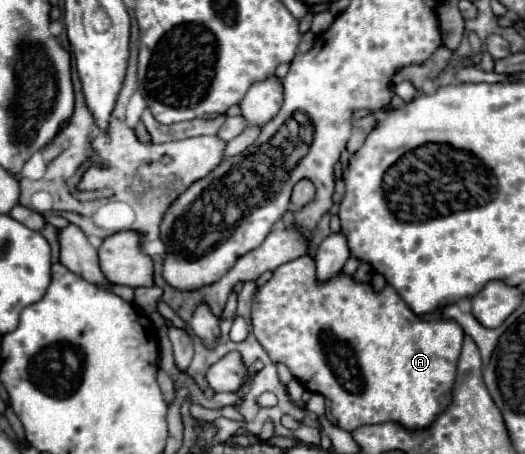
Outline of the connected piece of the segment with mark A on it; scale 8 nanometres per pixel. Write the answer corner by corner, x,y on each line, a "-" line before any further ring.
307,255
293,259
281,267
277,267
273,271
273,277
255,293
253,305
251,305
251,317
253,317
253,333
257,337
257,341
263,345
263,349
269,353
269,357
275,363
285,363
289,367
289,371
293,373
293,377
297,381
301,381
301,385
305,389
309,389
311,393
321,393
325,399
331,401
331,415
337,419
337,425
349,433
353,433
353,429
361,427
361,425
379,425
379,423
399,423
409,431
417,431
417,429
427,429
429,425
433,425
433,421
451,405
453,401
453,385
455,385
455,375
457,375
457,361
461,355
461,345
463,345
463,329
455,323
455,321
421,321
397,295
397,291
387,285
381,293
373,293
369,285
363,283
355,283
351,277
339,273
337,277
333,277
327,283
319,283
315,279
315,261

